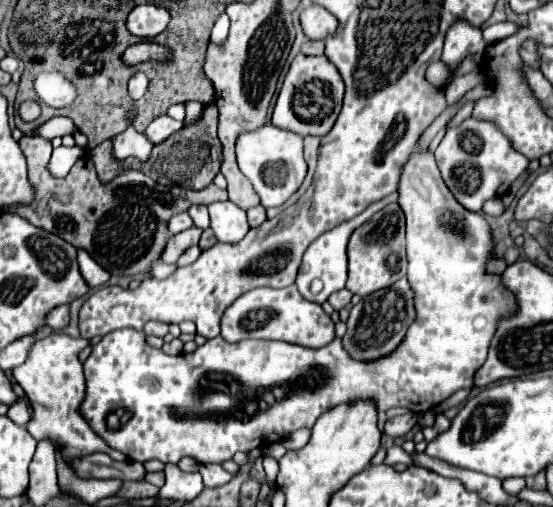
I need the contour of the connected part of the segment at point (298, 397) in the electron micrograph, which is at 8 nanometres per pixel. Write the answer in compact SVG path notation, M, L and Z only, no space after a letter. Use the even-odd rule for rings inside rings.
M418 139L408 161L404 163L398 185L398 205L406 215L408 281L416 293L418 317L396 353L380 361L360 363L356 359L348 359L340 339L312 351L280 341L246 339L240 343L226 343L222 337L214 337L194 353L170 357L162 349L150 347L144 331L120 329L102 337L102 341L92 347L92 355L84 363L86 399L82 403L82 415L90 427L104 437L112 449L140 463L158 459L162 463L176 465L182 457L192 457L206 465L224 463L238 451L248 453L260 447L260 443L276 443L300 427L312 427L328 407L340 403L374 399L378 411L386 411L390 407L408 407L412 413L426 413L434 405L448 399L454 391L472 387L472 375L488 355L488 343L492 339L492 331L496 331L496 319L512 313L516 303L512 303L512 295L500 287L500 275L484 273L488 253L494 249L492 233L484 215L460 207L442 181L434 153L430 149L422 149L420 143L422 141ZM226 375L238 383L238 395L230 395L224 389ZM272 387L286 387L286 395L272 407L256 411L246 419L246 403L254 401L260 389Z

